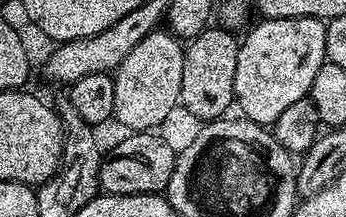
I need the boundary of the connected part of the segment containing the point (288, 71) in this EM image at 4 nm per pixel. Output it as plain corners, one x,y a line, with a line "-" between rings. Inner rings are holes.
262,18
256,22
245,31
246,39
241,39
238,48
234,100
250,121
270,128
288,104
309,95
316,72
326,62
326,22
320,18

